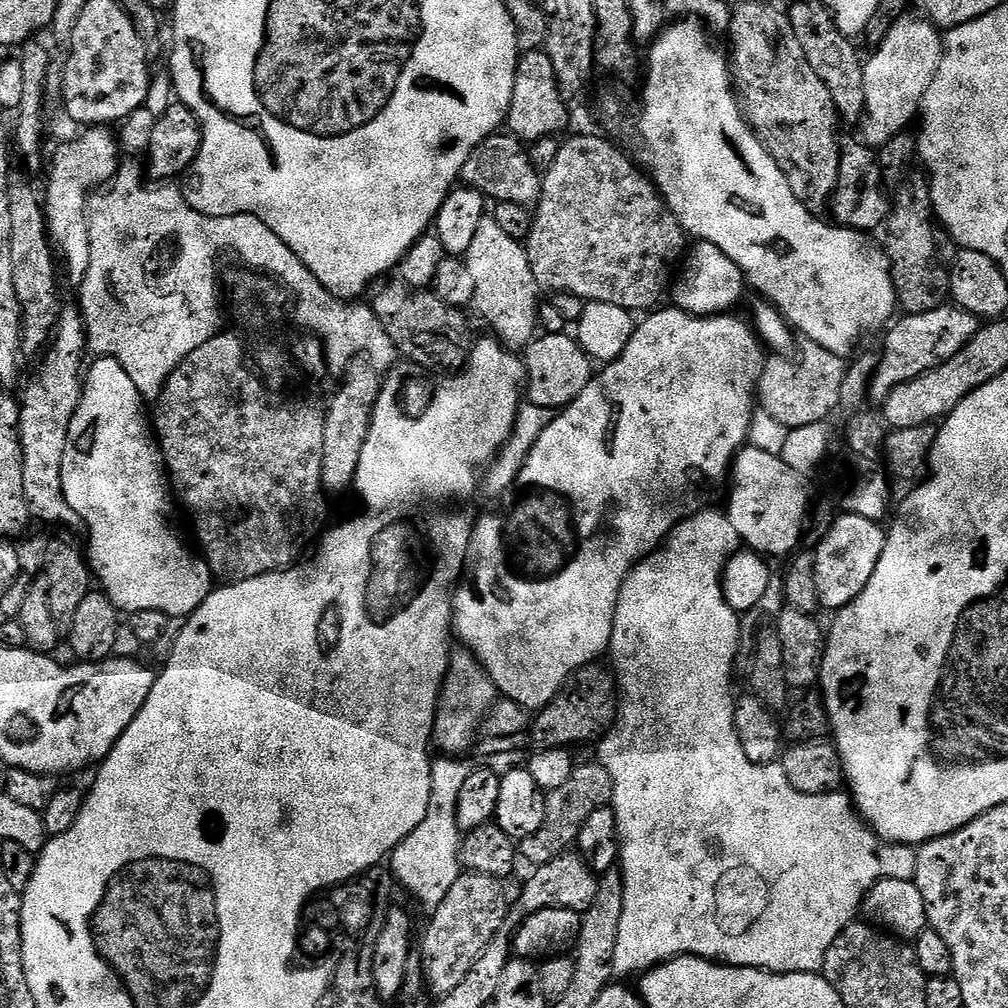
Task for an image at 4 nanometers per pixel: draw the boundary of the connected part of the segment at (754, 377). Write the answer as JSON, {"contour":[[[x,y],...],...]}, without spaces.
{"contour":[[[667,307],[645,315],[645,320],[640,320],[635,325],[635,332],[623,355],[609,363],[603,369],[605,372],[593,378],[580,396],[556,414],[542,430],[520,474],[520,501],[509,510],[508,517],[499,524],[494,517],[484,516],[475,525],[470,549],[472,585],[469,588],[457,587],[454,593],[454,632],[459,639],[460,636],[464,639],[463,647],[483,662],[484,669],[496,683],[497,693],[520,704],[525,710],[539,710],[551,704],[561,695],[565,687],[563,684],[568,679],[569,683],[580,669],[595,665],[599,661],[596,659],[611,649],[616,607],[625,578],[641,560],[651,556],[663,545],[677,524],[681,524],[692,513],[701,511],[707,505],[704,503],[711,498],[712,487],[726,480],[740,449],[745,447],[752,431],[752,400],[754,404],[754,393],[766,361],[766,348],[756,335],[755,327],[747,319],[744,321],[732,316],[736,314],[692,316],[681,308]]]}

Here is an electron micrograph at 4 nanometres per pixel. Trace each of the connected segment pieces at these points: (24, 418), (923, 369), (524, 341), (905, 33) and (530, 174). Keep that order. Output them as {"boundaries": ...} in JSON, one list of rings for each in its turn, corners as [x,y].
{"boundaries":[[[[76,306],[65,307],[56,323],[50,347],[39,361],[40,389],[26,393],[24,400],[22,396],[20,404],[20,445],[24,462],[22,484],[26,490],[28,508],[37,521],[45,520],[48,524],[65,524],[68,528],[78,529],[82,521],[70,502],[66,502],[62,488],[62,462],[66,458],[70,422],[80,405],[87,346],[88,331],[84,328],[84,313]]],[[[955,306],[935,308],[922,314],[904,314],[887,329],[888,345],[880,356],[880,365],[872,376],[871,399],[887,402],[896,389],[917,380],[954,358],[976,337],[982,327],[979,316]]],[[[486,218],[474,236],[474,243],[470,246],[466,262],[470,266],[470,275],[474,277],[476,298],[475,311],[480,311],[480,316],[488,320],[493,328],[495,339],[499,340],[509,350],[524,350],[538,336],[538,321],[540,318],[540,305],[542,303],[542,290],[536,284],[534,270],[528,261],[527,247],[521,241],[510,238],[502,226],[498,226],[495,218]]],[[[919,19],[894,25],[880,49],[872,57],[867,57],[864,65],[866,110],[862,121],[862,140],[869,146],[889,144],[899,132],[909,127],[912,119],[915,121],[921,115],[924,95],[938,74],[946,47],[945,37],[931,20]]],[[[511,134],[489,136],[477,146],[474,155],[466,162],[460,172],[460,180],[496,204],[514,202],[523,208],[535,209],[542,198],[544,182],[524,148],[527,147]]]]}

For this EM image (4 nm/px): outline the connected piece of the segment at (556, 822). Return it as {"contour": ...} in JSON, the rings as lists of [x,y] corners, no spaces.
{"contour":[[[581,763],[570,774],[565,789],[547,793],[546,822],[542,822],[542,830],[538,830],[538,834],[530,834],[530,838],[519,841],[519,855],[523,859],[525,856],[532,866],[554,862],[554,858],[569,851],[579,841],[582,826],[586,826],[586,818],[590,818],[594,810],[611,805],[613,794],[614,782],[603,763]]]}

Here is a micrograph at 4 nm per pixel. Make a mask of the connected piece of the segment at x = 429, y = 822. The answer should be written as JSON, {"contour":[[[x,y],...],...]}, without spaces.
{"contour":[[[436,758],[432,761],[430,806],[426,818],[392,851],[390,871],[404,888],[409,888],[428,910],[435,910],[450,894],[450,886],[462,874],[462,833],[458,826],[458,794],[474,770],[468,758]]]}

